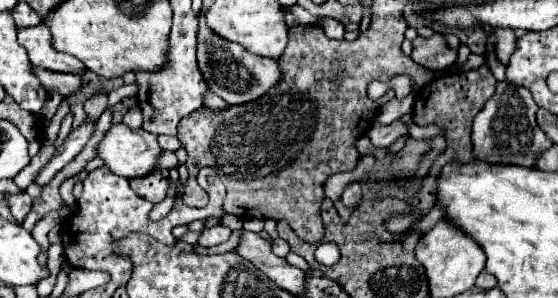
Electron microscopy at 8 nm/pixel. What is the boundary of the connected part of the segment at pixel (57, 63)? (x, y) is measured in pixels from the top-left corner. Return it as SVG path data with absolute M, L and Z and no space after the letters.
M43 23L19 29L17 39L27 49L27 55L35 67L59 73L81 73L81 75L85 73L85 67L79 59L67 53L57 53L51 47L51 33Z

